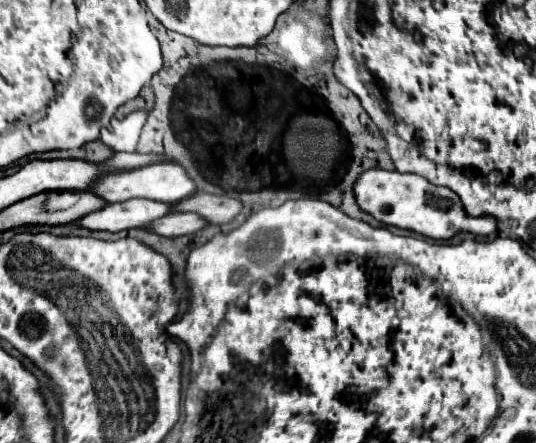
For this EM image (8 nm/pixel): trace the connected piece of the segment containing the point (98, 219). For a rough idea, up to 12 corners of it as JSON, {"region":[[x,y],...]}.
{"region":[[126,200],[76,220],[80,228],[120,232],[170,212],[170,204]]}

